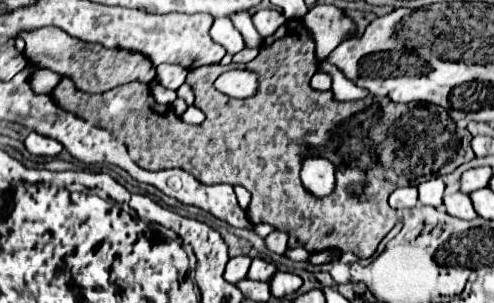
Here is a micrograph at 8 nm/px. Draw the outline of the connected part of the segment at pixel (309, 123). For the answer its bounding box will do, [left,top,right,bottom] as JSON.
[51,19,475,259]

